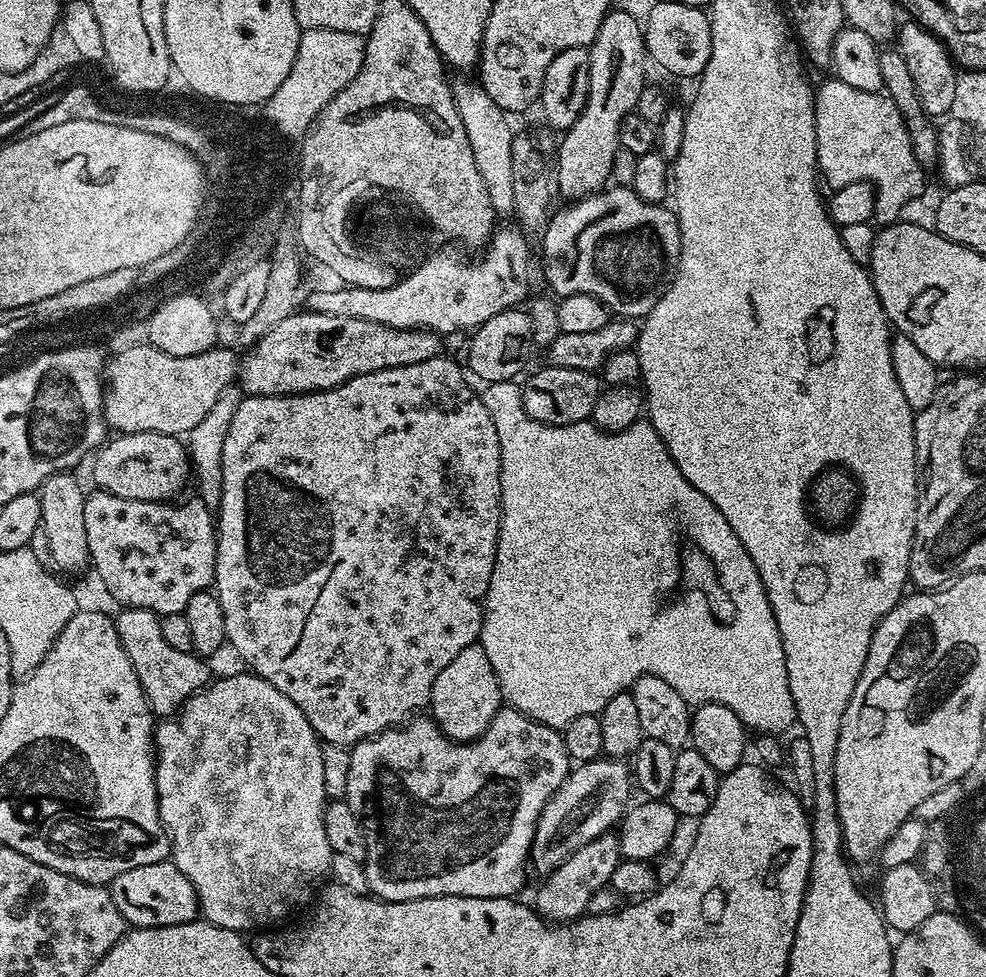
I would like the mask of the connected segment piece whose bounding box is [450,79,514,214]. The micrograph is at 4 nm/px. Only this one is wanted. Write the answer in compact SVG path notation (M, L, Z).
M453 79L450 85L462 126L466 126L466 134L470 138L470 150L474 150L478 174L482 174L486 194L490 194L490 206L497 214L511 213L514 206L514 174L510 170L510 146L514 129L508 125L509 113L503 112L479 83Z

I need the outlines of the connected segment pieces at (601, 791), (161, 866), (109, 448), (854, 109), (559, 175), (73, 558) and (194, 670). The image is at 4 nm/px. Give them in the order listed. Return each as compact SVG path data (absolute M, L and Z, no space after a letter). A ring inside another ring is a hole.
M601 758L577 763L538 818L532 839L531 867L536 867L540 874L553 872L574 850L615 829L629 807L631 792L634 792L633 773L623 759Z
M163 860L150 866L138 866L118 874L110 885L114 906L124 915L132 928L157 928L158 926L178 926L197 919L200 903L194 886L178 866Z
M125 432L113 435L95 453L91 464L95 487L118 498L168 502L179 497L184 483L188 478L190 480L190 459L185 441L170 434Z
M835 78L819 84L815 89L815 146L817 171L821 179L835 190L852 182L866 181L876 192L873 219L882 226L895 223L902 210L924 190L925 169L912 152L904 118L892 98L880 92L857 90Z
M609 10L606 18L602 18L602 26L598 26L598 34L594 42L588 48L588 57L590 58L590 86L586 94L586 106L582 114L578 114L578 122L574 122L574 126L570 126L567 132L559 137L560 149L556 152L556 160L554 156L554 171L561 197L590 196L594 192L601 191L609 183L608 175L616 164L616 152L621 151L620 127L625 118L635 113L638 94L642 94L642 90L646 87L646 80L644 80L646 49L641 21L639 19L636 21L628 12Z
M66 471L46 478L46 482L38 489L38 495L42 506L40 526L46 532L51 563L57 573L69 572L70 575L76 576L79 572L89 571L92 555L86 538L86 514L84 513L86 491L84 492L83 486L72 475L71 471Z
M124 608L120 613L115 613L114 619L122 650L126 650L126 658L130 658L130 666L134 666L138 682L142 682L142 690L146 694L153 715L160 718L171 716L184 703L180 696L187 700L205 683L205 661L192 652L174 650L174 646L169 646L166 638L162 638L160 617L150 610ZM172 672L180 672L180 676L184 676L184 684L172 684Z

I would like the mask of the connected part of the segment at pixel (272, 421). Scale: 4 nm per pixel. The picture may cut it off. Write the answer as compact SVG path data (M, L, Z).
M441 354L441 355L438 355L438 356L434 356L434 357L432 357L432 358L430 358L430 359L429 359L429 360L428 360L428 361L422 361L422 362L418 362L418 364L417 364L417 365L408 365L408 366L394 366L394 367L393 367L393 368L390 368L390 369L382 369L382 370L376 370L376 371L374 371L374 373L368 373L368 374L359 374L359 376L358 376L358 377L354 377L354 378L350 378L350 379L349 379L349 380L348 380L348 381L347 381L347 382L346 382L346 383L344 383L344 384L340 384L340 385L339 385L339 386L338 386L338 387L337 387L337 388L331 388L331 389L330 389L330 390L322 390L322 391L321 391L321 392L304 392L304 393L302 393L302 395L301 395L301 396L250 396L250 395L245 395L245 396L244 396L244 397L243 397L243 400L242 400L242 401L241 401L241 403L240 403L240 405L239 405L239 406L238 406L238 408L237 408L237 410L236 410L236 411L235 411L235 413L234 413L234 418L233 418L233 421L232 421L232 422L230 422L230 428L229 428L229 433L228 433L228 434L226 434L226 440L225 440L225 446L223 446L223 447L222 447L222 460L221 460L221 464L222 464L222 486L221 486L221 504L220 504L220 509L219 509L219 511L218 511L218 515L217 515L217 516L216 516L216 517L215 517L215 520L214 520L214 523L215 523L215 525L216 525L216 578L215 578L215 581L214 581L214 591L215 591L215 593L216 593L216 597L217 597L217 598L218 598L218 602L219 602L219 603L220 603L220 605L221 605L221 606L222 606L222 618L226 618L226 634L227 634L227 635L228 635L228 638L227 638L227 643L228 643L228 644L229 644L229 645L230 645L230 648L231 648L231 644L232 644L232 648L233 648L233 650L234 650L234 651L236 651L236 652L237 652L237 654L238 654L238 655L240 655L240 656L241 656L241 658L242 658L242 659L244 659L244 660L245 660L245 662L246 662L246 663L248 663L248 664L249 664L249 665L248 665L248 664L245 664L245 665L247 665L247 667L248 667L248 668L249 668L249 669L251 669L251 671L252 671L252 672L253 672L253 673L255 673L255 675L257 675L257 676L260 676L260 677L262 677L262 679L264 679L264 680L265 680L265 681L266 681L266 682L270 682L270 686L274 686L274 690L282 690L282 694L286 694L286 698L290 698L290 702L294 702L294 706L298 706L298 710L302 710L302 714L306 714L306 722L310 722L310 726L311 726L311 727L312 727L312 728L313 728L313 730L315 730L315 732L316 732L316 735L317 735L317 736L319 736L319 737L320 737L320 739L321 739L321 741L323 741L323 743L324 743L324 744L337 744L337 745L338 745L338 746L342 746L342 747L343 747L343 748L347 748L347 749L351 749L351 747L352 747L352 745L354 745L354 744L357 744L357 743L358 743L358 742L362 742L362 741L363 741L363 740L365 740L365 739L366 739L366 738L370 738L370 737L371 737L371 736L376 736L376 735L378 735L378 734L379 734L379 732L384 732L384 731L385 731L385 730L386 730L386 729L388 729L388 728L395 728L395 727L397 727L397 726L399 726L399 725L401 725L401 724L403 724L403 723L405 723L405 721L407 721L407 720L408 720L408 719L409 719L409 717L411 717L411 716L412 716L412 715L413 715L413 714L416 714L416 713L419 713L419 712L420 712L420 711L421 711L421 710L424 710L424 709L427 709L427 708L428 708L428 707L429 707L429 705L431 705L431 703L432 703L432 687L433 687L433 686L434 686L434 678L438 678L438 674L442 674L442 670L443 670L443 668L444 668L444 667L446 667L446 666L447 666L447 664L448 664L448 663L450 663L450 661L452 661L452 659L453 659L453 658L455 658L455 657L456 657L456 655L458 655L458 654L459 654L459 653L460 653L460 651L462 651L462 650L466 650L466 646L470 646L470 645L471 645L471 644L475 644L475 643L477 643L477 641L479 641L479 638L480 638L480 627L481 627L481 626L482 626L482 622L483 622L483 621L484 621L484 599L485 599L485 598L486 598L486 590L487 590L487 589L488 589L488 587L489 587L489 586L490 586L490 574L494 574L494 562L495 562L495 561L496 561L496 547L497 547L497 546L498 546L498 538L499 538L499 537L500 537L500 443L499 443L499 442L498 442L498 434L497 434L497 433L496 433L496 431L495 431L495 430L494 430L494 422L490 422L490 414L486 414L486 406L485 406L485 405L484 405L484 403L482 403L482 402L481 402L481 400L480 400L480 397L479 397L479 395L478 395L478 392L477 392L477 389L475 389L475 390L474 390L474 389L472 389L472 388L471 388L471 386L470 386L470 385L468 385L468 380L469 380L469 377L468 377L468 376L467 376L467 375L466 375L466 372L465 372L465 369L464 369L464 368L463 368L463 367L461 367L461 365L460 365L460 368L461 368L461 369L460 369L460 368L459 368L459 366L458 366L458 365L456 365L456 364L455 364L455 362L454 362L454 361L452 361L452 360L447 360L447 358L446 358L446 356L447 356L447 355L444 355L444 354Z

